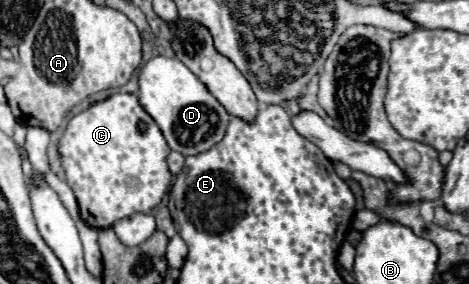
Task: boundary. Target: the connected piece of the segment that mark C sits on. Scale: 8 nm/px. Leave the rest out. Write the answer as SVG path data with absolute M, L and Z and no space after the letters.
M116 92L110 98L100 100L88 110L76 114L60 140L60 154L66 172L66 182L74 190L80 206L80 218L96 230L110 228L116 220L126 218L134 212L148 214L154 206L160 204L172 182L172 174L166 164L170 148L158 124L152 120L152 116L148 116L148 112L144 112L136 94Z

